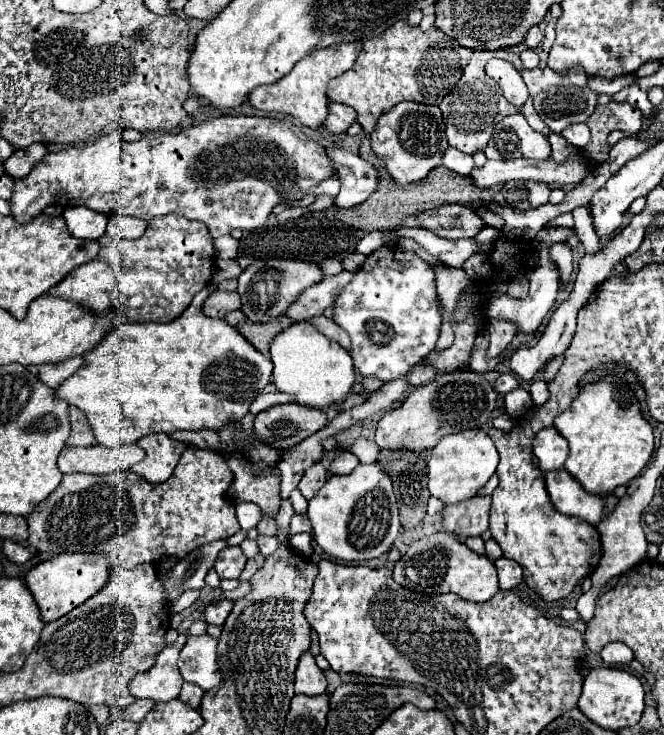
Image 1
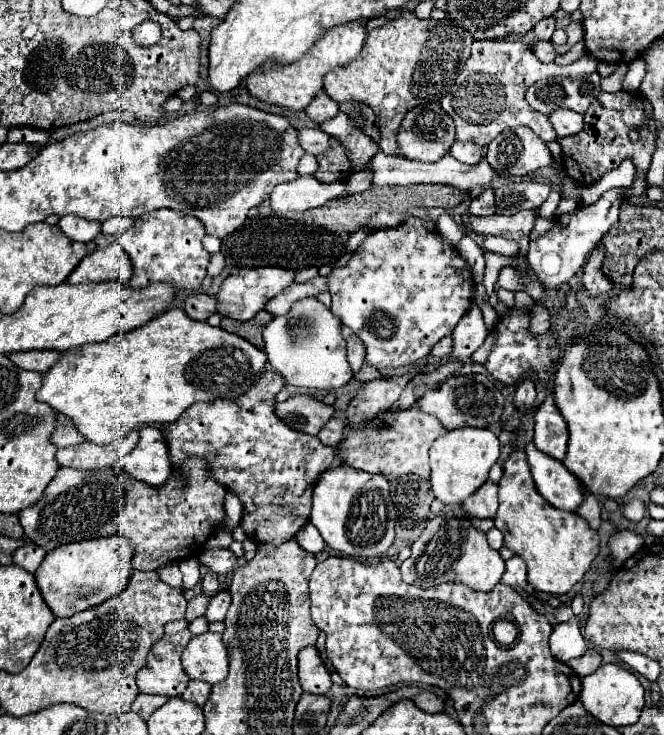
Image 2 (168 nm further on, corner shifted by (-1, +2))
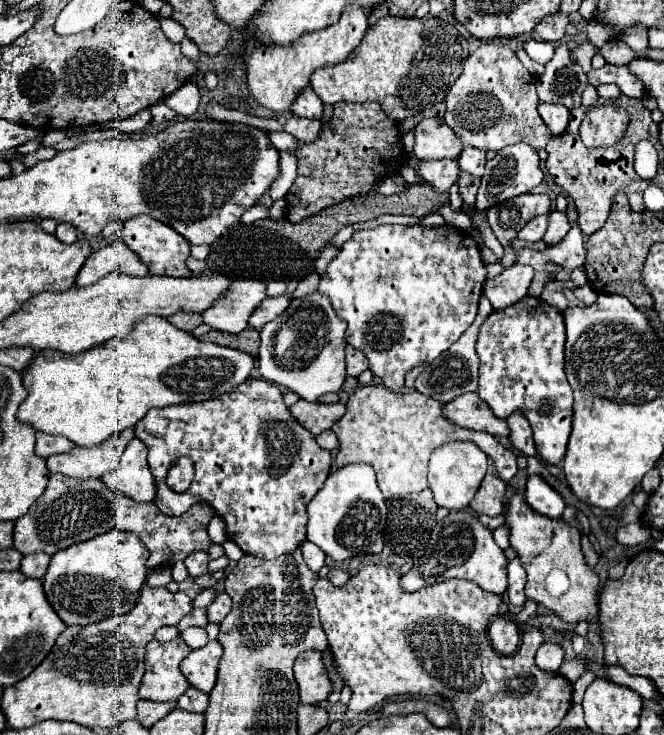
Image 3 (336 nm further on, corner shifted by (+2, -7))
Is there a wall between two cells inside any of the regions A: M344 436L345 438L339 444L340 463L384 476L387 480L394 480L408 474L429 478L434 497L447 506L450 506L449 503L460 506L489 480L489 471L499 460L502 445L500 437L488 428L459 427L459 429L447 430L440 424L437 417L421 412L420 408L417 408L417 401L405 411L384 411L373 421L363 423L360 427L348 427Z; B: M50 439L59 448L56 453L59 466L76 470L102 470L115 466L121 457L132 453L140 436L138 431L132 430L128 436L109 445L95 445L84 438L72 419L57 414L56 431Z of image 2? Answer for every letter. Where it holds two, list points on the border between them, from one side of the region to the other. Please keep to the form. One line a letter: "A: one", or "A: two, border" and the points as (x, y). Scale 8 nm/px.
A: two, border (446, 429), (428, 449), (429, 477)
B: two, border (86, 441), (83, 440), (78, 444), (59, 448)

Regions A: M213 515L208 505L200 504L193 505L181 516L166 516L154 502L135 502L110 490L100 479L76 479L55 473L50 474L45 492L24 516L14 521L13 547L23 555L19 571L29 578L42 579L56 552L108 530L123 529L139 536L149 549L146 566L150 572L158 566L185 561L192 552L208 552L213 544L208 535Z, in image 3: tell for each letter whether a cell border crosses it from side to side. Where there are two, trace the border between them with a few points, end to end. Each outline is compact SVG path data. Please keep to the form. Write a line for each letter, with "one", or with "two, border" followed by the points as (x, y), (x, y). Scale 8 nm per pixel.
A: two, border (23, 555), (35, 551), (44, 551), (51, 556)

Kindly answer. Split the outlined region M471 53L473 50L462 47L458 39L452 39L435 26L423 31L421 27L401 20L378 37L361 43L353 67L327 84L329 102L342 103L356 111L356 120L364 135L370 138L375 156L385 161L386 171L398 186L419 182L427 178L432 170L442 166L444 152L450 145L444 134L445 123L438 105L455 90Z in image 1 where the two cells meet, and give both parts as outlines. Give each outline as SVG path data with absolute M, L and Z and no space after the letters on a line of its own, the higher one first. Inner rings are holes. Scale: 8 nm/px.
M407 20L397 21L378 37L361 43L361 50L353 67L339 77L331 79L327 84L326 94L329 102L342 103L342 105L352 107L358 115L356 120L363 128L364 135L369 137L375 130L379 117L383 113L391 111L401 102L440 105L443 98L455 90L471 53L473 50L462 47L458 39L452 39L449 35L444 34L444 31L436 29L435 26L428 31L423 31L419 26L409 25Z
M404 101L379 117L369 138L375 156L385 161L390 178L398 186L408 186L427 178L432 170L442 166L444 152L450 146L444 130L438 106Z

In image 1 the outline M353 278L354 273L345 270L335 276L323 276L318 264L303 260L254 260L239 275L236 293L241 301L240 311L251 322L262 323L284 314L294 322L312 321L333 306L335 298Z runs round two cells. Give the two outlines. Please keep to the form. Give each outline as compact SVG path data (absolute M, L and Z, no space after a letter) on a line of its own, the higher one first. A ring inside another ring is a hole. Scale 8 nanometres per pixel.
M268 259L254 260L242 271L237 279L237 291L246 320L254 323L266 322L268 319L284 315L287 307L299 298L307 287L314 286L324 279L323 272L316 263L303 260Z
M345 270L335 276L324 276L320 283L311 288L307 287L299 298L287 307L285 315L294 322L312 321L313 318L323 314L328 307L333 306L335 298L353 278L354 273Z

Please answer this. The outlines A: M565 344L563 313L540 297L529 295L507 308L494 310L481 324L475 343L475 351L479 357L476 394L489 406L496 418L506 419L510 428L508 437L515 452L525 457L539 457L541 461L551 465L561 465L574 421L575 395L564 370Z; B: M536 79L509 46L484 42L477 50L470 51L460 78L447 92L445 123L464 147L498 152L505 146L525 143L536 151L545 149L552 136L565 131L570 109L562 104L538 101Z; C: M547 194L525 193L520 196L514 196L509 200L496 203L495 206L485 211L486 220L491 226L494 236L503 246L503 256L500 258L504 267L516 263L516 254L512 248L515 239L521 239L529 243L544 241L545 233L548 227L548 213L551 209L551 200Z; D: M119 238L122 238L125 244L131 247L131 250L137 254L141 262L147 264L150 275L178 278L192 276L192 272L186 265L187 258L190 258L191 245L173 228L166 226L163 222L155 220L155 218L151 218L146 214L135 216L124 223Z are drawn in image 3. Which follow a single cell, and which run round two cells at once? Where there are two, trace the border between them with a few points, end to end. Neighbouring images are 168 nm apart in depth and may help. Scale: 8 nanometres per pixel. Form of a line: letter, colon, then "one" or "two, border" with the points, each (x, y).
A: two, border (505, 418), (515, 412), (519, 412), (525, 418), (530, 425), (538, 456)
B: two, border (538, 101), (536, 106), (538, 114), (552, 135)
C: two, border (547, 214), (542, 213), (533, 217), (516, 234), (517, 238)
D: one

